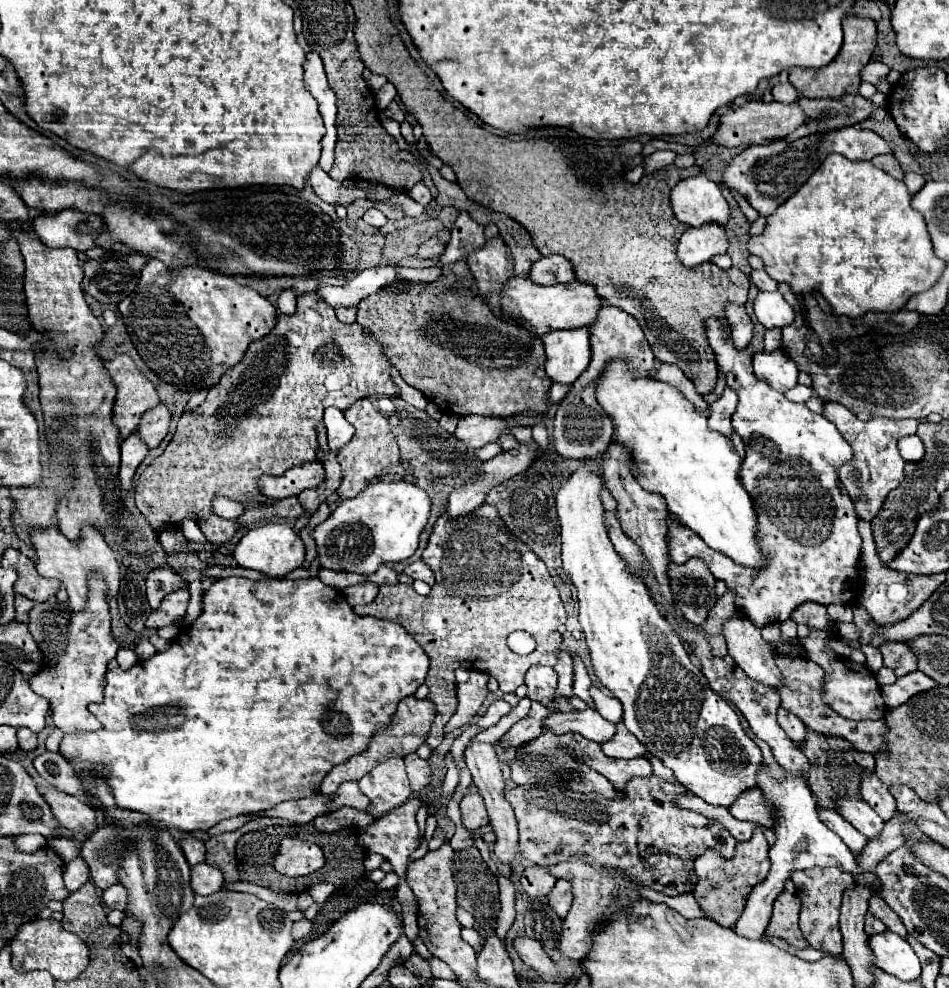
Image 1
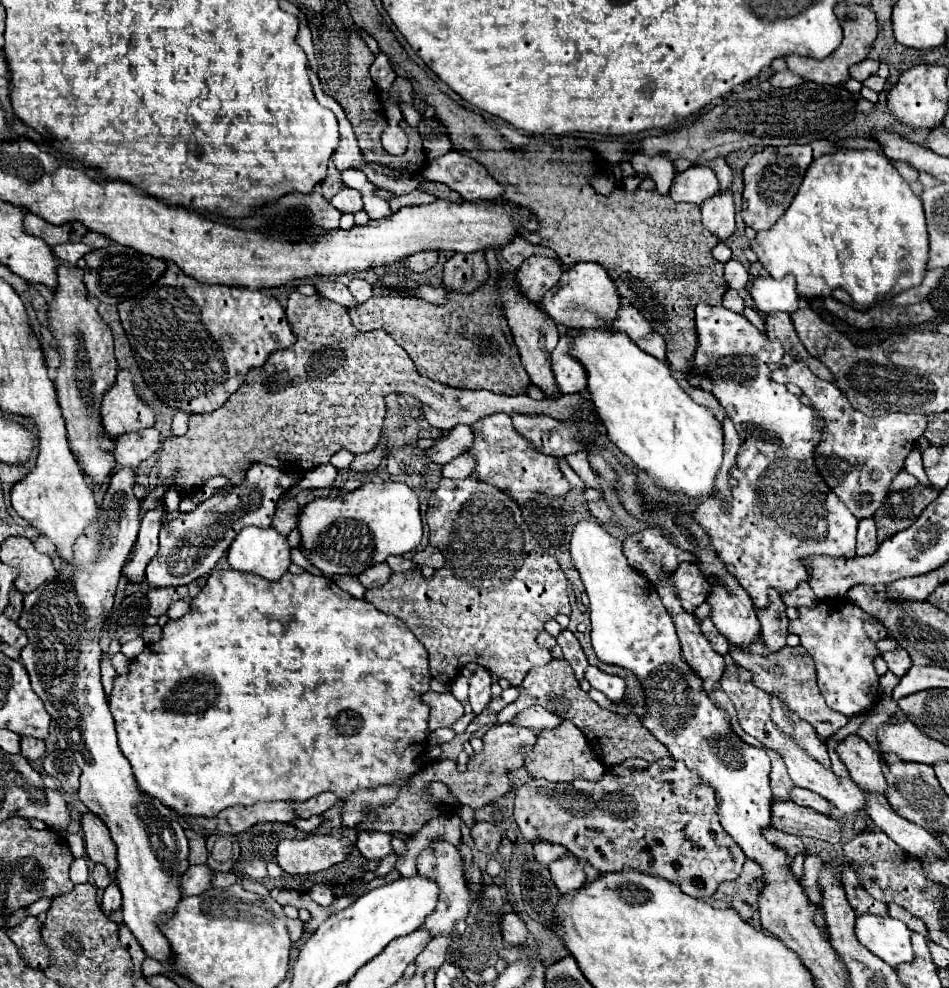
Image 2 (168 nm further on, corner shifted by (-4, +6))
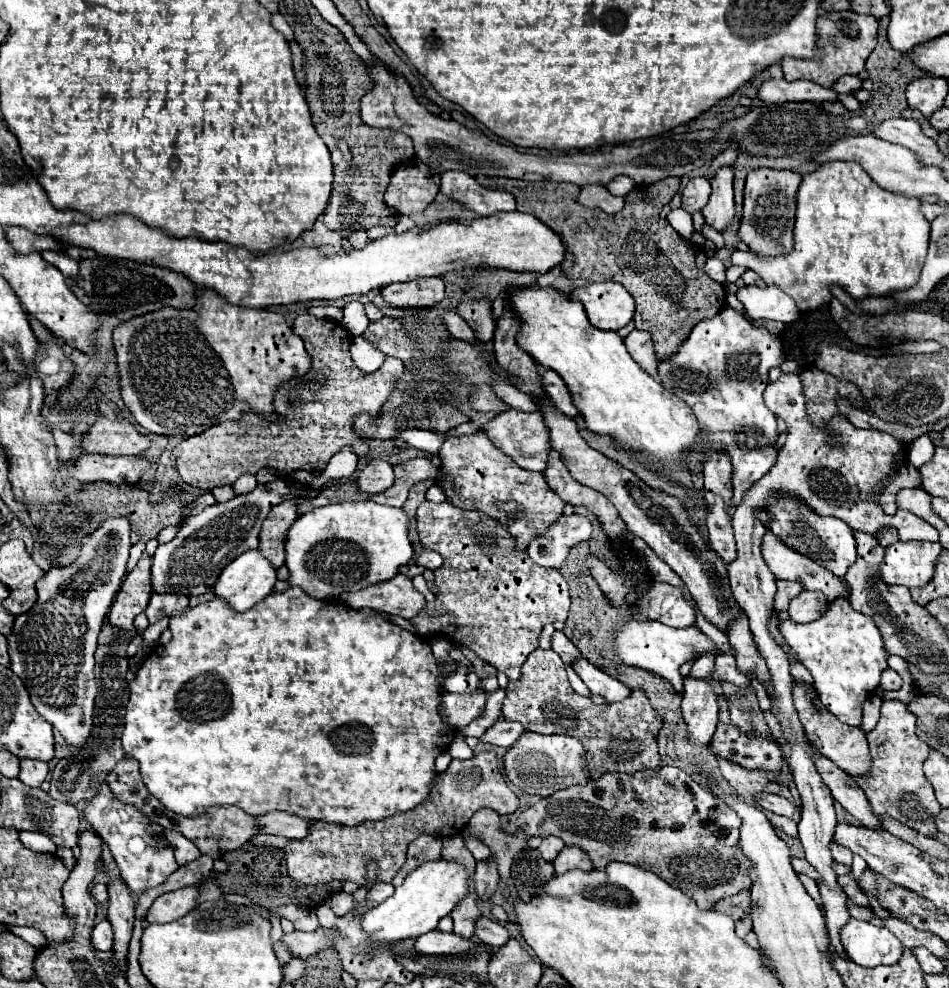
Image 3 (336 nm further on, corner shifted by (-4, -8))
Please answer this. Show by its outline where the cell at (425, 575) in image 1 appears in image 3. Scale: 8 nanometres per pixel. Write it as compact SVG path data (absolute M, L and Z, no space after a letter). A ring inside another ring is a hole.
M425 552L417 562L419 562L419 564L423 564L425 568L435 570L435 568L439 568L439 566L441 566L441 556L437 556L437 552Z

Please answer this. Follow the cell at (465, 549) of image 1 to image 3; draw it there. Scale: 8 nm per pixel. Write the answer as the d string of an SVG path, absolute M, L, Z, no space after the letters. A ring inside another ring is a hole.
M423 502L423 504L417 508L417 532L419 532L419 538L421 538L421 542L423 542L423 546L425 546L427 550L435 550L435 552L439 552L439 554L443 556L443 566L441 566L439 570L435 570L435 590L437 590L437 592L435 592L435 610L437 610L437 614L431 616L431 614L427 612L427 606L425 606L417 616L413 616L409 622L415 626L415 634L417 634L419 638L429 640L429 638L433 638L433 636L437 636L437 634L441 632L441 638L451 640L451 644L455 644L455 646L465 646L465 648L469 648L469 650L475 652L483 662L495 666L499 672L505 672L511 682L517 682L517 680L521 678L521 664L525 662L525 658L529 656L529 652L533 652L533 650L539 646L541 628L543 628L545 624L549 624L549 622L557 622L557 620L559 620L559 622L565 622L565 620L567 620L571 600L569 600L569 590L567 590L565 578L561 576L559 570L543 568L543 566L539 566L537 562L533 562L533 560L529 558L527 550L519 550L519 548L517 548L515 538L509 534L507 526L501 524L501 522L497 522L495 518L487 516L487 514L481 512L481 510L457 508L457 506L453 506L451 502L441 502L441 504Z

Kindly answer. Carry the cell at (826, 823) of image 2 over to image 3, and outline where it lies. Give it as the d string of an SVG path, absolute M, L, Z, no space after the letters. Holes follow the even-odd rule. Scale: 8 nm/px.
M833 840L829 848L831 848L831 856L833 856L835 862L841 862L841 864L845 864L845 866L851 866L853 852L851 852L847 846L841 846L841 844L837 844L837 842Z

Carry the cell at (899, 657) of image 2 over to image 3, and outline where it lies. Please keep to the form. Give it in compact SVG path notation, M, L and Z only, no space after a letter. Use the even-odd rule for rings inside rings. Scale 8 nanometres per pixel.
M885 670L883 674L881 674L881 686L885 688L885 690L899 690L901 688L901 676L895 672L895 670Z

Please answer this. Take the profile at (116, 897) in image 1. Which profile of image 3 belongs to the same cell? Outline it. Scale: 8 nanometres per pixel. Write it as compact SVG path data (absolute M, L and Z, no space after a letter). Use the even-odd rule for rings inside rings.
M107 918L101 920L93 930L93 946L99 952L105 952L105 950L113 948L113 926Z

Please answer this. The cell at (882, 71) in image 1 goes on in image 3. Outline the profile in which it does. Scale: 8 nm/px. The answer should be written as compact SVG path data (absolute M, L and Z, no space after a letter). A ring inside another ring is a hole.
M843 76L833 88L839 94L857 94L857 90L861 90L861 86L863 86L863 80L859 76Z

